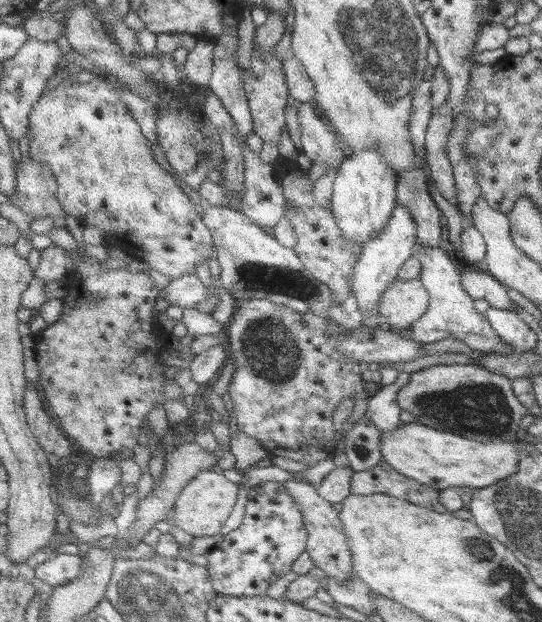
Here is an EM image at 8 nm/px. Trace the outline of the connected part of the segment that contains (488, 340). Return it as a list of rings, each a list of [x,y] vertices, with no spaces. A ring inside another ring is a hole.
[[[417,244],[413,251],[413,256],[417,257],[421,263],[420,281],[426,288],[429,295],[429,306],[427,312],[411,326],[411,340],[419,344],[434,343],[441,339],[457,338],[473,351],[484,354],[501,354],[501,356],[511,356],[511,354],[521,354],[521,352],[511,349],[485,319],[485,315],[479,314],[474,307],[474,300],[462,287],[460,279],[461,268],[446,254],[445,246],[431,247]]]

